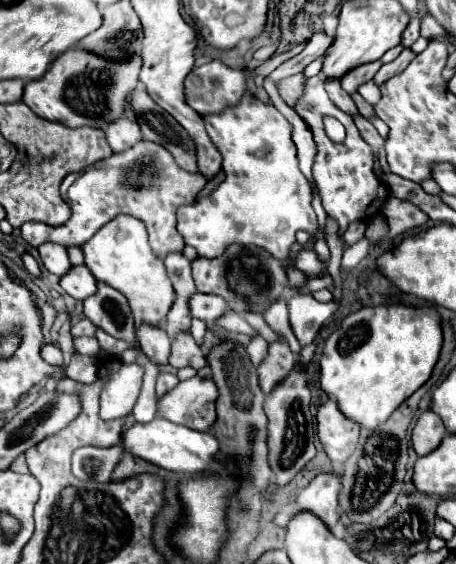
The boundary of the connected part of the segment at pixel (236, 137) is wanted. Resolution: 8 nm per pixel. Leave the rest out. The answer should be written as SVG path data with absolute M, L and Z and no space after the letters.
M248 91L234 107L226 107L220 113L206 115L204 125L208 137L224 159L222 169L226 173L226 179L210 195L178 209L180 235L184 237L186 245L194 247L198 251L198 257L204 259L216 259L224 255L230 245L254 245L270 253L274 259L284 261L288 257L288 249L296 241L296 231L308 231L310 235L316 235L318 229L316 213L312 209L312 187L298 169L296 147L292 143L292 125L272 103L264 103Z

